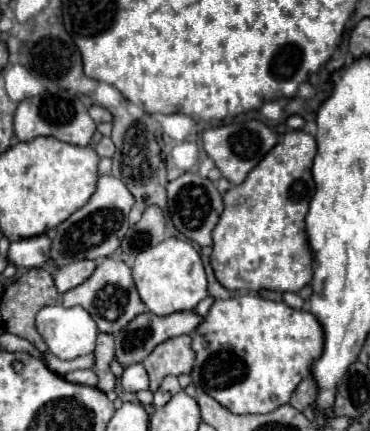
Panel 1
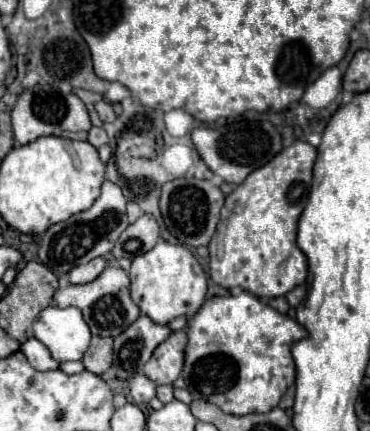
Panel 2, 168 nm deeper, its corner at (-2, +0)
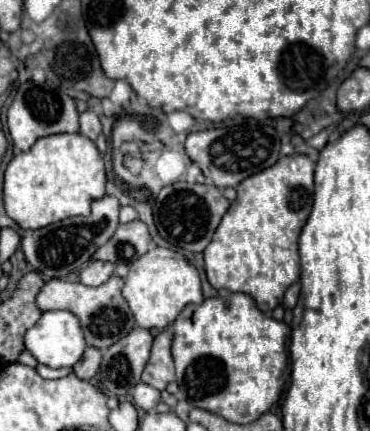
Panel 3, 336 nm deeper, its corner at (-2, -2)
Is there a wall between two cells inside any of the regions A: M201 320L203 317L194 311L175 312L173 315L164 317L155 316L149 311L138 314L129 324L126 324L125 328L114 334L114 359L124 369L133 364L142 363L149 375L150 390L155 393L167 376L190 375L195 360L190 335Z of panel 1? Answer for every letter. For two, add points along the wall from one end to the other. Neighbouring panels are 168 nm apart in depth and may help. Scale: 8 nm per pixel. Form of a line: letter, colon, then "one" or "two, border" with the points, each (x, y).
A: two, border (189, 335), (177, 335), (161, 341), (142, 360), (142, 363)

